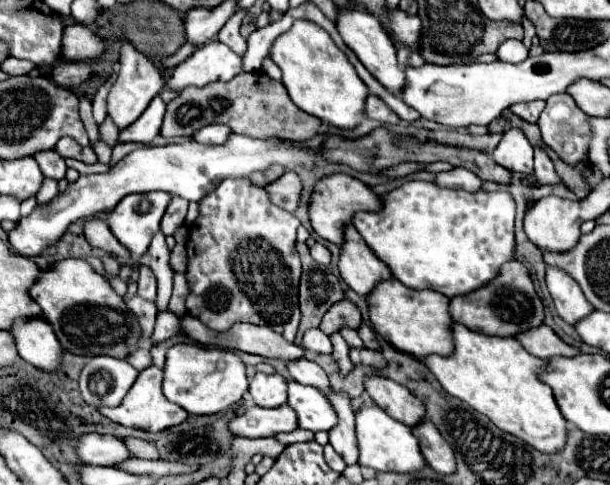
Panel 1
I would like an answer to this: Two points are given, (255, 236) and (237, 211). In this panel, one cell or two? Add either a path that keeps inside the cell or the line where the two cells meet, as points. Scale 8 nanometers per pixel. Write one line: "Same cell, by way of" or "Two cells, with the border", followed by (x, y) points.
Same cell, by way of (243, 224)

